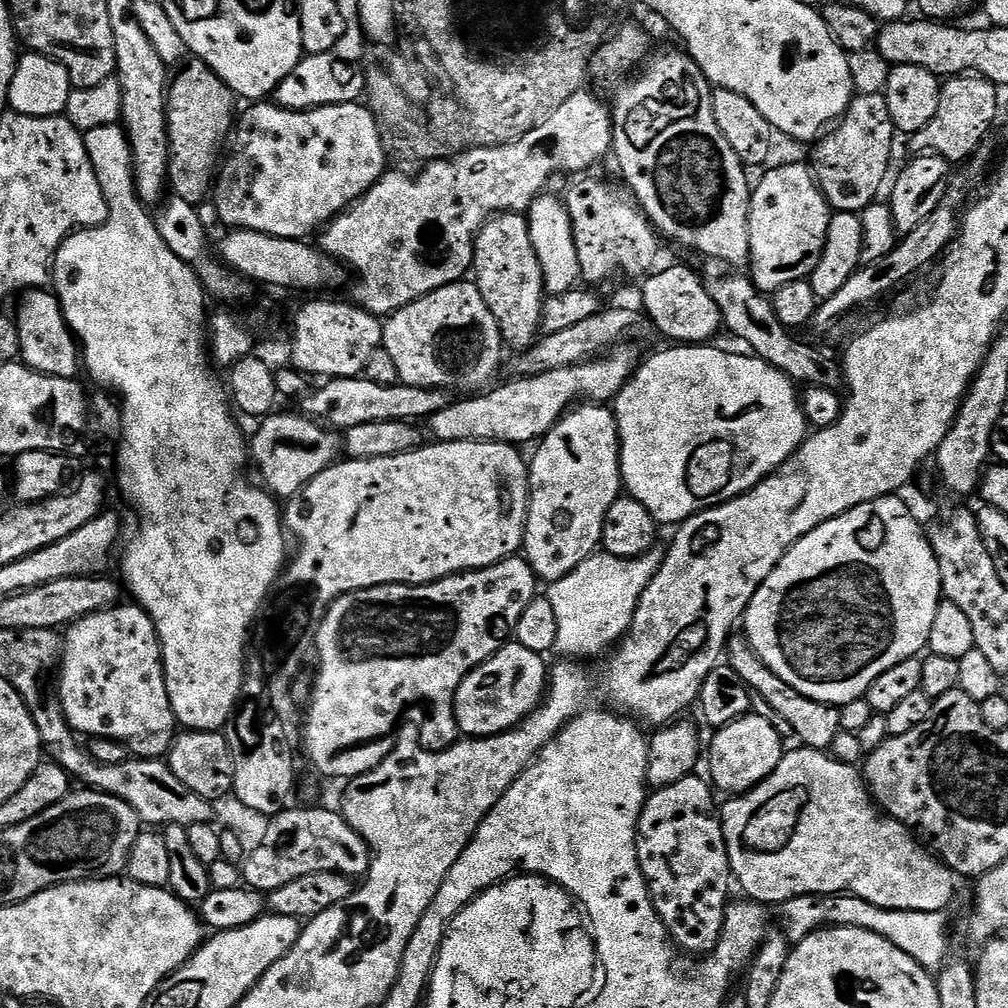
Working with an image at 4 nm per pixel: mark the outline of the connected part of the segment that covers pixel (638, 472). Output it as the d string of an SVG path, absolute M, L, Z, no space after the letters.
M668 346L665 352L654 353L645 364L643 361L637 367L631 380L625 384L614 401L614 411L620 431L620 478L623 487L627 495L642 502L642 506L650 510L650 514L660 526L664 524L679 526L694 514L704 512L707 508L717 508L719 504L733 500L735 496L740 496L743 492L749 492L751 488L758 486L765 478L771 476L776 469L781 468L799 450L810 428L808 421L804 419L804 409L797 385L784 373L779 372L755 354L739 356L736 352L723 352L720 348L708 347L712 346Z

